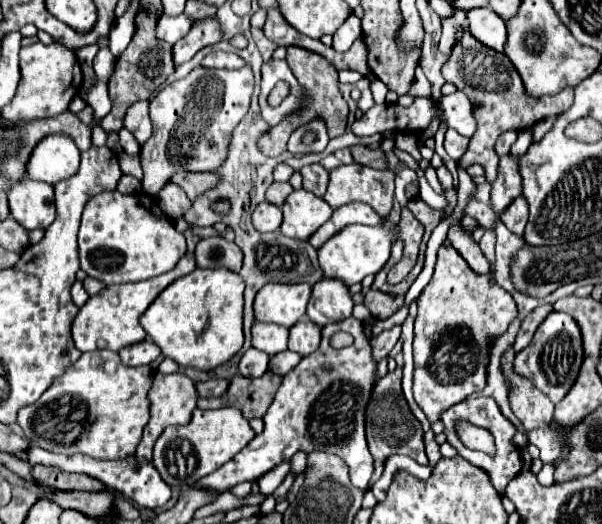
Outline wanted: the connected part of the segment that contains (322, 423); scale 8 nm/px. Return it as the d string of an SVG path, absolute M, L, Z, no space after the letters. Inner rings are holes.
M348 317L340 323L326 325L322 329L322 343L318 351L302 361L284 375L284 381L264 415L264 431L256 435L240 453L236 453L226 465L206 475L192 487L212 489L216 493L230 491L234 485L242 481L256 481L272 467L282 461L290 461L298 451L328 451L340 455L350 469L350 481L354 487L368 491L372 477L372 455L368 451L366 435L364 435L364 415L368 407L368 399L372 397L372 387L378 381L376 361L372 361L372 345L364 335L364 327L358 319ZM338 331L346 331L354 337L350 347L334 349L330 345L330 337ZM300 375L308 375L308 385L300 381Z

